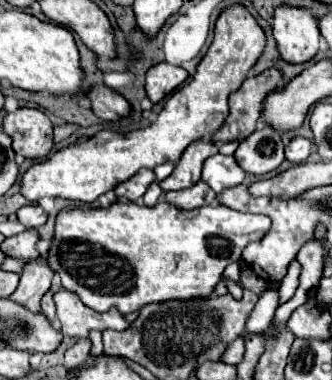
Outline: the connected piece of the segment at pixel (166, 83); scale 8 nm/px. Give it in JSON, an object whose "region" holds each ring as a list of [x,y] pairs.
{"region":[[[165,61],[157,63],[147,71],[147,83],[145,83],[147,97],[151,99],[151,103],[157,103],[165,95],[175,91],[187,77],[189,77],[189,73],[183,67],[169,65]]]}

